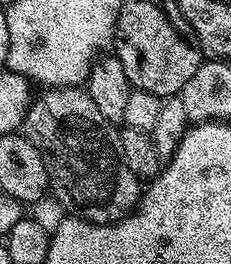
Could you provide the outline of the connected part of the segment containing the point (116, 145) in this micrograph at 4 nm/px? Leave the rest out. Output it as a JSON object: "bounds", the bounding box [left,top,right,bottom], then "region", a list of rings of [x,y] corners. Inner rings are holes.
{"bounds":[22,87,142,225],"region":[[[48,87],[44,94],[37,96],[28,109],[22,129],[38,147],[42,159],[48,168],[48,183],[51,196],[56,196],[56,201],[64,211],[72,211],[75,205],[88,205],[82,210],[86,221],[96,225],[109,225],[111,221],[120,221],[136,208],[142,192],[141,178],[130,171],[126,159],[122,155],[122,139],[120,129],[111,125],[104,116],[94,107],[94,99],[90,99],[87,91],[80,87]]]}

